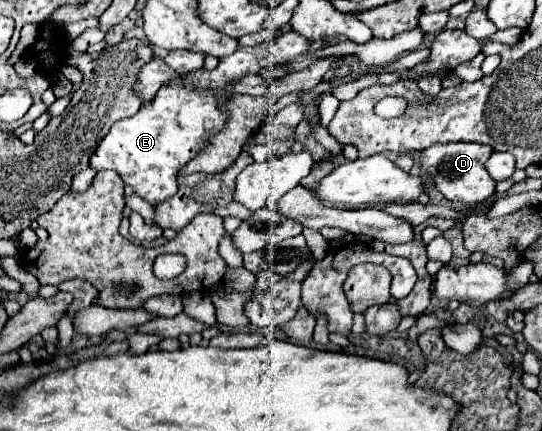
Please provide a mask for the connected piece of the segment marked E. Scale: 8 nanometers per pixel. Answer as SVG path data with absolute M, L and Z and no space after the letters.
M295 31L277 35L265 43L237 49L235 53L219 59L219 67L213 71L201 69L189 75L181 75L179 81L173 81L169 87L161 87L149 107L141 107L137 115L117 121L97 151L91 157L91 167L113 169L119 177L135 189L139 197L157 205L177 193L177 173L179 169L197 155L209 141L209 137L223 127L225 115L221 111L227 99L217 99L217 93L233 81L241 79L245 73L259 73L261 69L275 65L277 61L287 61L289 57L299 57L309 49L311 41Z

